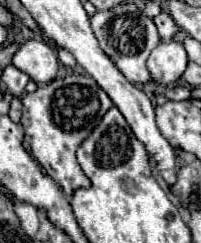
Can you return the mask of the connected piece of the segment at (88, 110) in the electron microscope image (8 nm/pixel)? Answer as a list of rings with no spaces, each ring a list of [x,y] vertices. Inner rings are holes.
[[[66,75],[64,79],[54,79],[38,87],[34,93],[26,93],[22,105],[20,123],[24,127],[24,139],[28,139],[34,159],[48,177],[52,177],[68,197],[80,187],[90,187],[90,179],[76,161],[76,151],[112,107],[112,99],[90,75]]]

